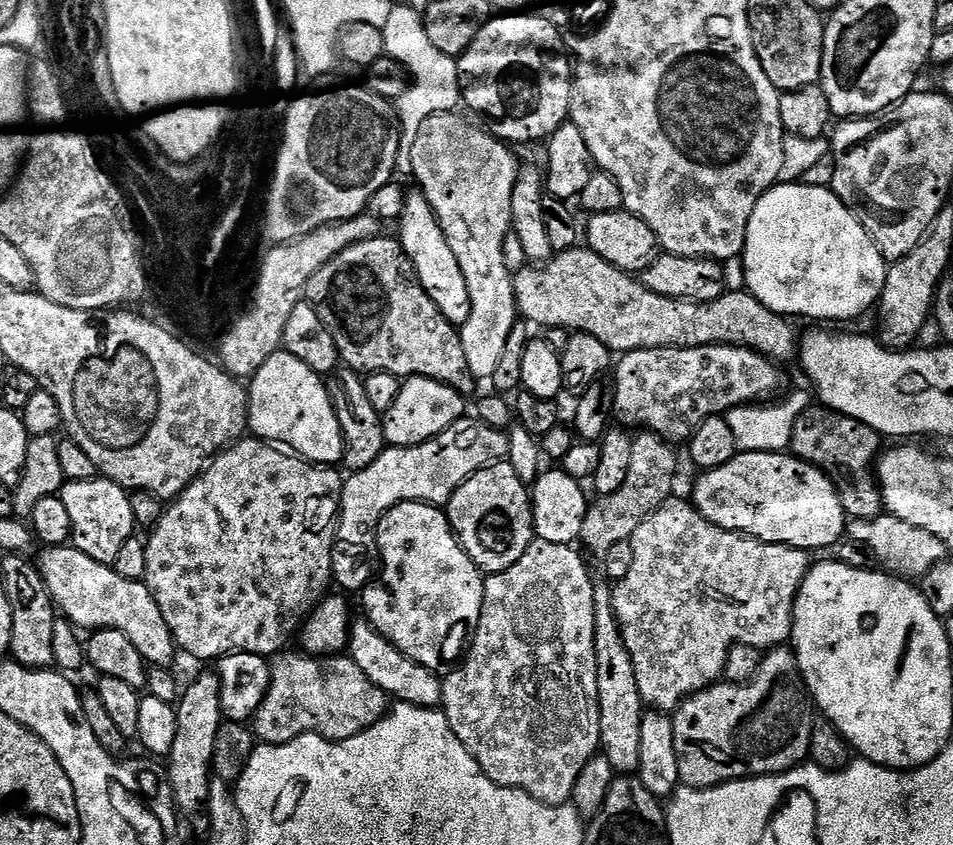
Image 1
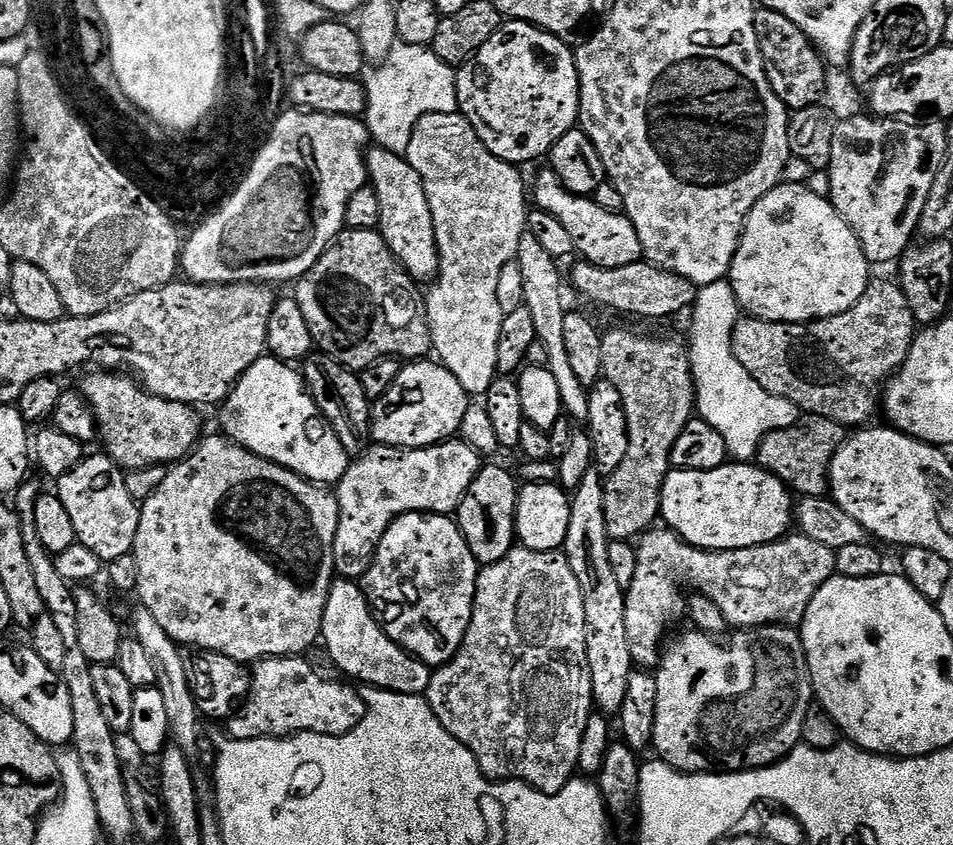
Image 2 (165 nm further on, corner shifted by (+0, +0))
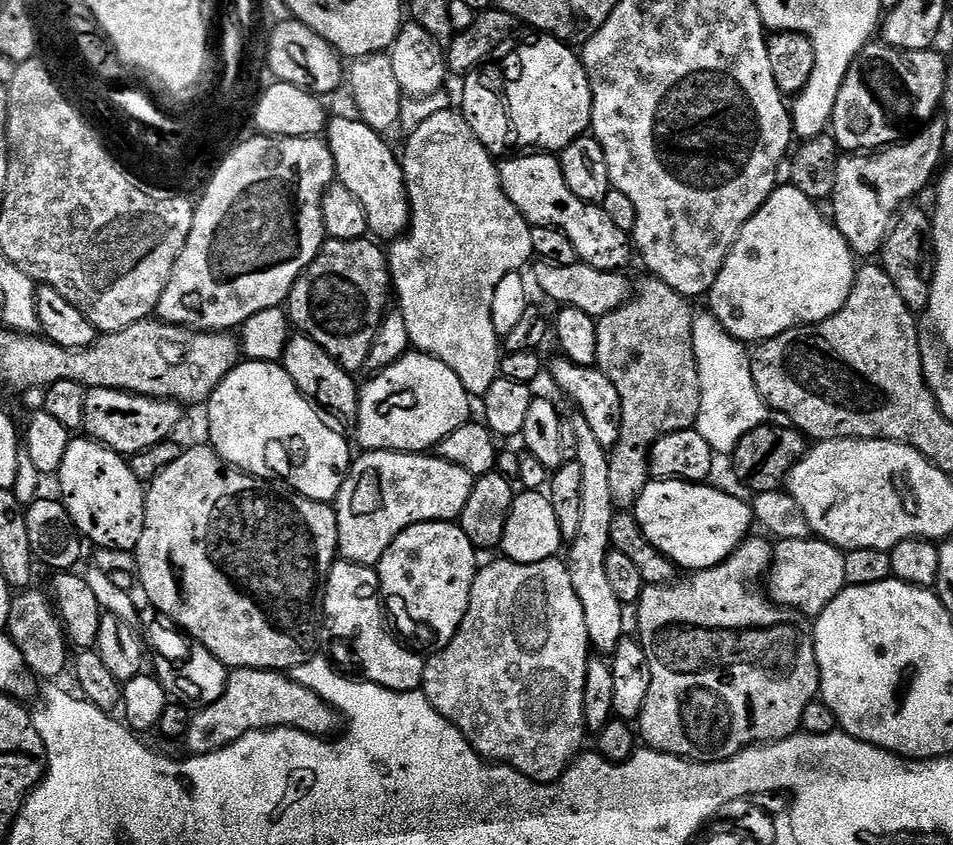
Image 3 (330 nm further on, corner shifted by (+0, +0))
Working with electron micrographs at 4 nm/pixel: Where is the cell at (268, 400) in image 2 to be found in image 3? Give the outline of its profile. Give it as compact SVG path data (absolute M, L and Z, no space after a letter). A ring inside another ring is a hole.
M245 359L230 374L226 374L226 378L214 390L212 399L207 401L207 408L208 432L212 435L210 444L225 462L260 480L283 482L291 491L301 492L311 500L335 501L354 463L354 452L327 424L329 421L321 415L317 405L300 391L287 367L266 360Z

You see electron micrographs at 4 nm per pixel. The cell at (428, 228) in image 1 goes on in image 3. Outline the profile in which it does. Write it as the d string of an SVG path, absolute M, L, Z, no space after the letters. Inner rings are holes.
M359 118L333 119L326 129L326 139L336 163L339 183L343 184L346 190L350 190L350 194L354 194L354 198L358 198L366 210L369 233L377 237L403 237L410 227L412 209L408 203L408 185L404 183L404 169L397 153L395 156L391 146L384 141L387 139Z

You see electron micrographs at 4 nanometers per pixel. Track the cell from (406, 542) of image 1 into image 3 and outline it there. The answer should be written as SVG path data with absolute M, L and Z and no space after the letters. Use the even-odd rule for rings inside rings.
M447 520L411 524L384 552L378 565L380 591L386 597L390 616L392 611L413 645L431 650L447 650L451 646L468 612L478 571L476 555L476 545L470 542L459 523Z

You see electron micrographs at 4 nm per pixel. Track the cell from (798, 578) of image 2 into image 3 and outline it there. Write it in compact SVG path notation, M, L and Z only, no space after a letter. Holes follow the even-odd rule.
M819 538L779 541L772 554L772 566L766 573L767 595L774 604L815 618L846 587L844 557L845 553L841 549Z

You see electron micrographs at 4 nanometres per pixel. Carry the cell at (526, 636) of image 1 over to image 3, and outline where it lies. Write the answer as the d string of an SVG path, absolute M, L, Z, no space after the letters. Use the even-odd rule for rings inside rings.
M499 559L477 571L462 626L451 646L437 651L433 655L436 657L427 661L422 691L443 716L463 732L485 761L499 762L534 781L550 784L568 771L585 747L584 691L590 631L586 628L582 602L576 597L571 582L569 565L563 559L533 564Z

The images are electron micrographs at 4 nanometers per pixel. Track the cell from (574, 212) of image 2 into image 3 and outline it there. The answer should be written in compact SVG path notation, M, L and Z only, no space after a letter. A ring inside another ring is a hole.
M520 154L505 159L503 163L499 170L504 192L529 224L537 228L556 228L567 234L577 257L591 268L607 272L627 269L628 259L634 256L634 244L629 233L614 226L601 205L590 204L573 194L570 186L566 186L562 166L555 155Z

